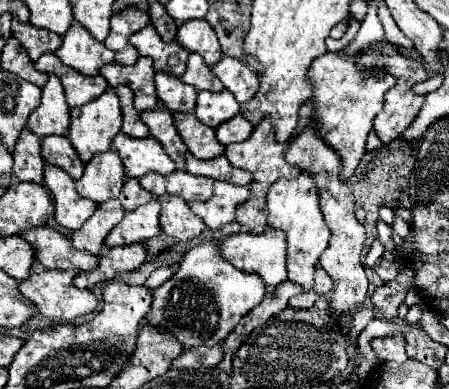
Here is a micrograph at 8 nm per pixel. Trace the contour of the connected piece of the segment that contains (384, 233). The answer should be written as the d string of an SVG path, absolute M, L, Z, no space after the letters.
M382 219L378 221L378 239L384 243L384 247L386 247L386 251L388 253L392 253L394 251L394 241L392 241L392 227L388 225L388 223L384 223Z

